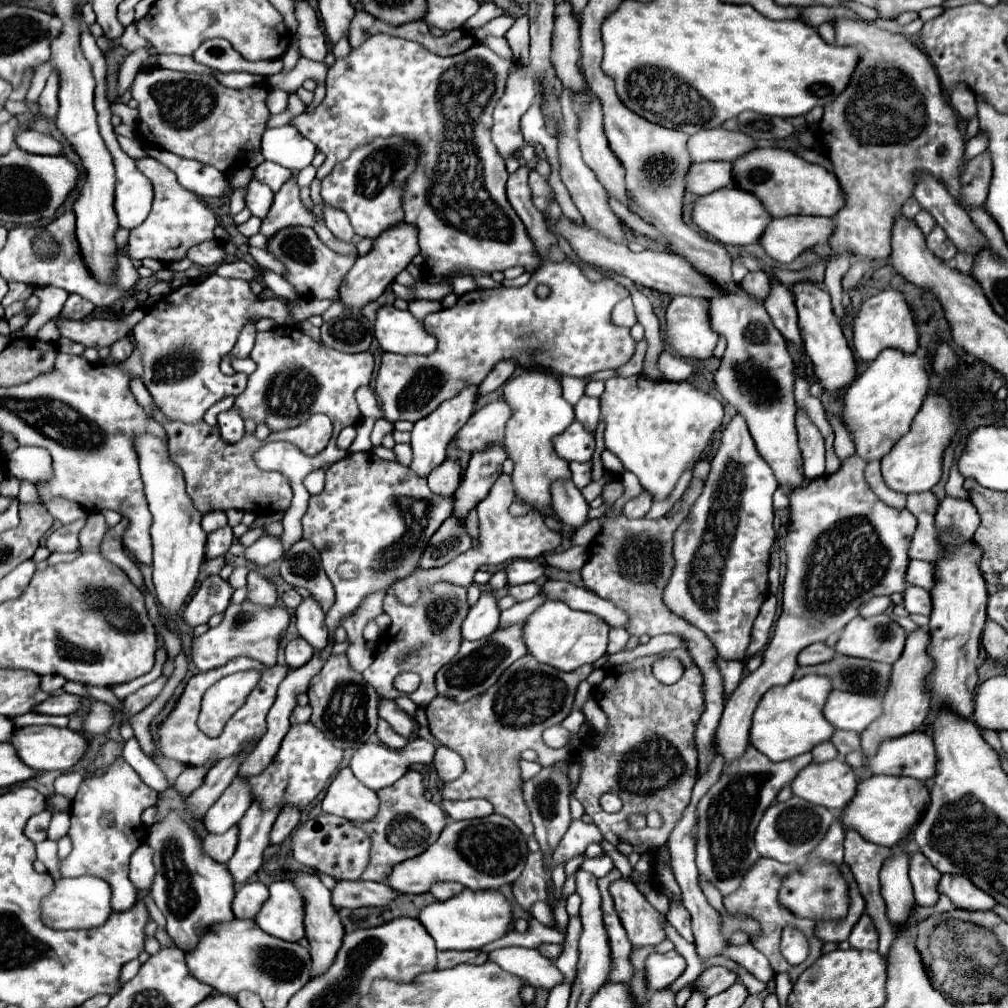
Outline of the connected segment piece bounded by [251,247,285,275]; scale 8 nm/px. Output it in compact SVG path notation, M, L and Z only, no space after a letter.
M251 247L251 255L253 255L253 259L257 261L259 267L265 267L265 269L271 269L271 271L283 275L283 271L285 271L283 263L281 263L279 259L275 259L269 251L265 251L265 249L257 249L257 247Z

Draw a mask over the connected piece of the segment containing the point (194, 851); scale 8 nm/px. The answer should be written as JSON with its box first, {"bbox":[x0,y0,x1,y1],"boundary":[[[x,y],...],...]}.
{"bbox":[147,811,235,953],"boundary":[[[171,811],[161,823],[149,827],[147,843],[155,849],[153,863],[157,867],[151,895],[167,919],[169,937],[179,949],[189,953],[199,943],[199,937],[211,931],[213,925],[235,919],[231,909],[235,895],[231,873],[227,871],[227,865],[215,863],[203,855],[201,841],[175,811]]]}

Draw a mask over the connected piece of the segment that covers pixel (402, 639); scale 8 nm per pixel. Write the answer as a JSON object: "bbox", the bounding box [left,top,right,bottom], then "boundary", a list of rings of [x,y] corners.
{"bbox":[363,583,469,705],"boundary":[[[435,583],[411,607],[401,605],[395,597],[385,597],[383,611],[391,617],[391,625],[381,635],[375,649],[375,661],[363,671],[363,677],[369,685],[373,685],[379,697],[395,699],[401,697],[403,693],[399,693],[393,687],[393,679],[405,671],[419,673],[421,685],[415,693],[409,693],[409,699],[415,705],[429,705],[431,699],[437,695],[435,673],[447,661],[451,661],[451,657],[455,657],[461,645],[461,623],[469,611],[467,589],[451,583]]]}

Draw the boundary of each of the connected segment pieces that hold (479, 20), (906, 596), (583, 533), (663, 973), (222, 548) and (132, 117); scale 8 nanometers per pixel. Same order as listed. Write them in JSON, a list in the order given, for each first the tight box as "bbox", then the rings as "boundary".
[{"bbox":[465,3,504,29],"boundary":[[[484,3],[479,7],[479,11],[473,15],[473,17],[469,17],[469,21],[465,23],[465,25],[471,25],[471,29],[475,29],[475,27],[481,27],[481,25],[485,25],[489,19],[493,19],[495,17],[501,16],[504,14],[503,10],[493,3]]]},{"bbox":[903,587,931,615],"boundary":[[[907,587],[903,591],[903,607],[909,613],[931,615],[931,595],[919,587]]]},{"bbox":[572,519,601,546],"boundary":[[[594,519],[586,523],[583,527],[574,531],[572,534],[572,543],[573,545],[582,545],[588,546],[593,537],[599,532],[601,525],[598,519]]]},{"bbox":[647,949,685,991],"boundary":[[[673,949],[669,953],[653,953],[647,959],[647,985],[651,991],[659,991],[671,985],[685,971],[685,959]]]},{"bbox":[205,527,233,559],"boundary":[[[231,527],[217,529],[207,535],[207,545],[205,545],[205,559],[215,559],[219,555],[225,555],[233,543],[233,531]]]},{"bbox":[111,103,139,125],"boundary":[[[113,103],[113,105],[111,105],[111,113],[113,113],[113,115],[119,115],[121,121],[123,121],[123,123],[129,123],[129,125],[135,125],[135,121],[137,121],[137,117],[139,117],[139,111],[137,111],[137,109],[131,109],[131,107],[125,105],[125,103]]]}]

